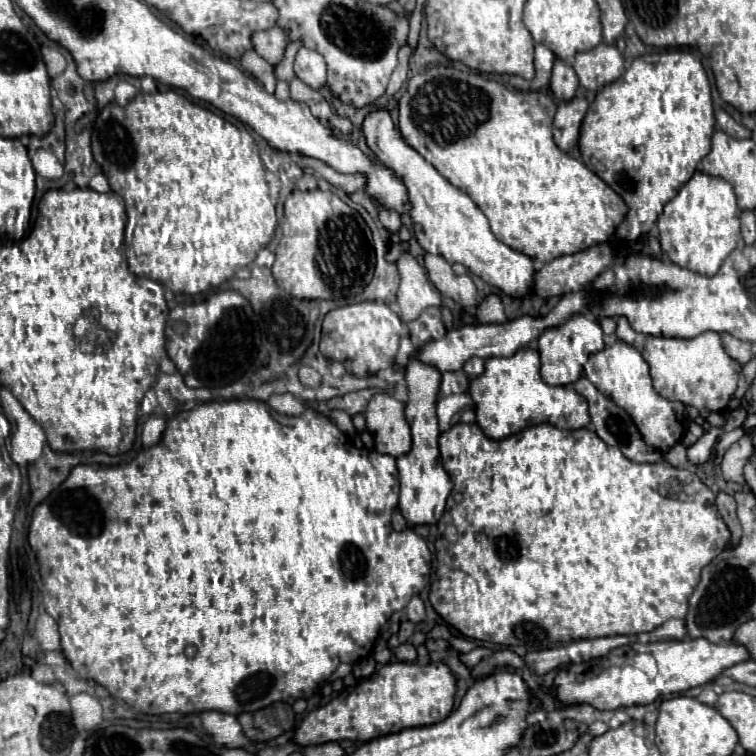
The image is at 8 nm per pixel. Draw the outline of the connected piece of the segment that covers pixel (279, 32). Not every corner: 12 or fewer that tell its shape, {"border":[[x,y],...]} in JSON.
{"border":[[281,27],[257,31],[253,49],[271,65],[283,59],[287,33]]}

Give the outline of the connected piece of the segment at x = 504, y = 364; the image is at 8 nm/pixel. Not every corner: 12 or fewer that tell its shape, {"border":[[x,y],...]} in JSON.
{"border":[[535,349],[491,357],[469,385],[477,425],[589,427],[583,395],[547,385]]}

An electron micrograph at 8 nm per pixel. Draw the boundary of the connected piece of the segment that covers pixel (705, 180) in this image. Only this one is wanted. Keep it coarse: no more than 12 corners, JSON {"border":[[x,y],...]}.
{"border":[[697,171],[657,219],[663,253],[715,275],[739,241],[721,177]]}

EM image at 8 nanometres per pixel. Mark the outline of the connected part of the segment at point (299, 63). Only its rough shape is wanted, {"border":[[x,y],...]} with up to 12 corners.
{"border":[[307,47],[295,57],[295,75],[309,87],[325,85],[325,59]]}

